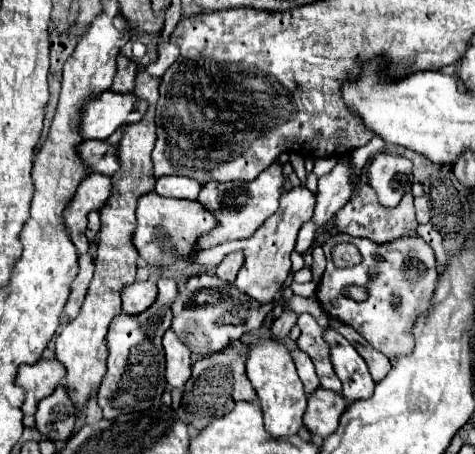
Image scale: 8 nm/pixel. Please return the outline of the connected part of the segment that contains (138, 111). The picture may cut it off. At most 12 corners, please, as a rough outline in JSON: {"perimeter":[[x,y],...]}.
{"perimeter":[[104,91],[82,107],[80,137],[108,139],[146,103]]}

